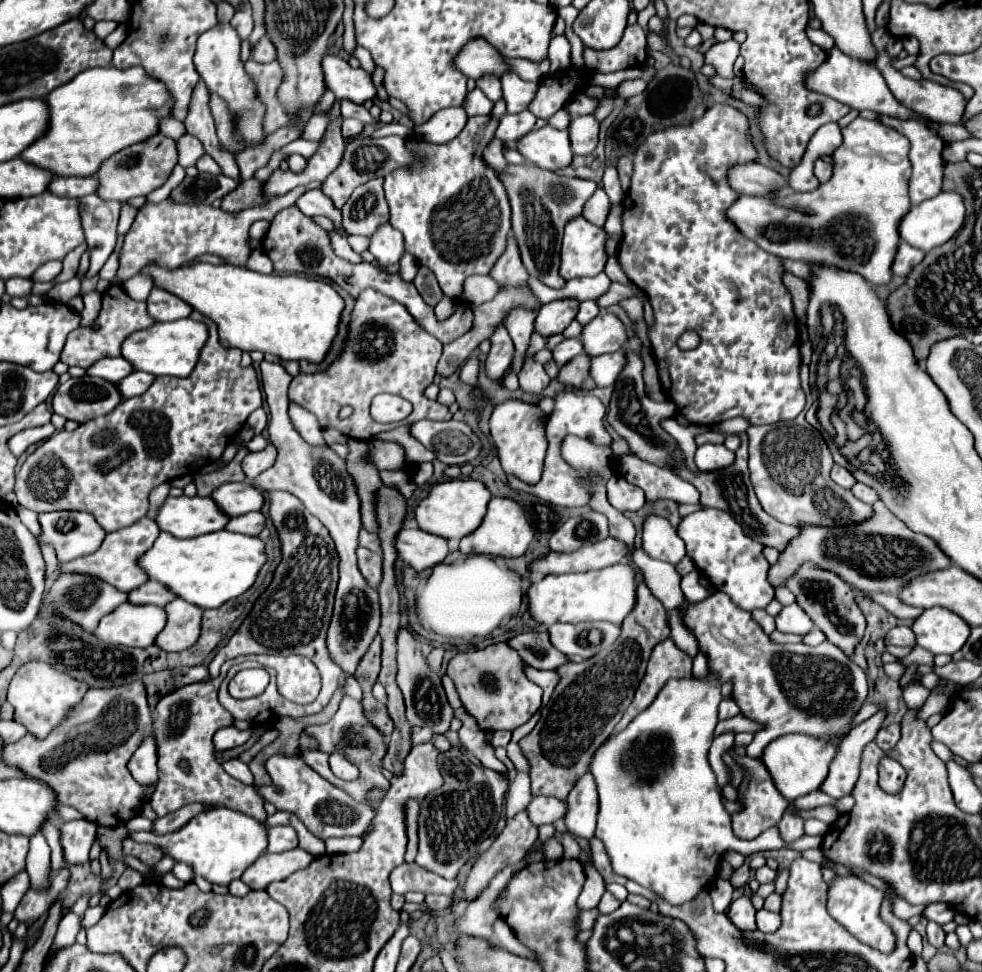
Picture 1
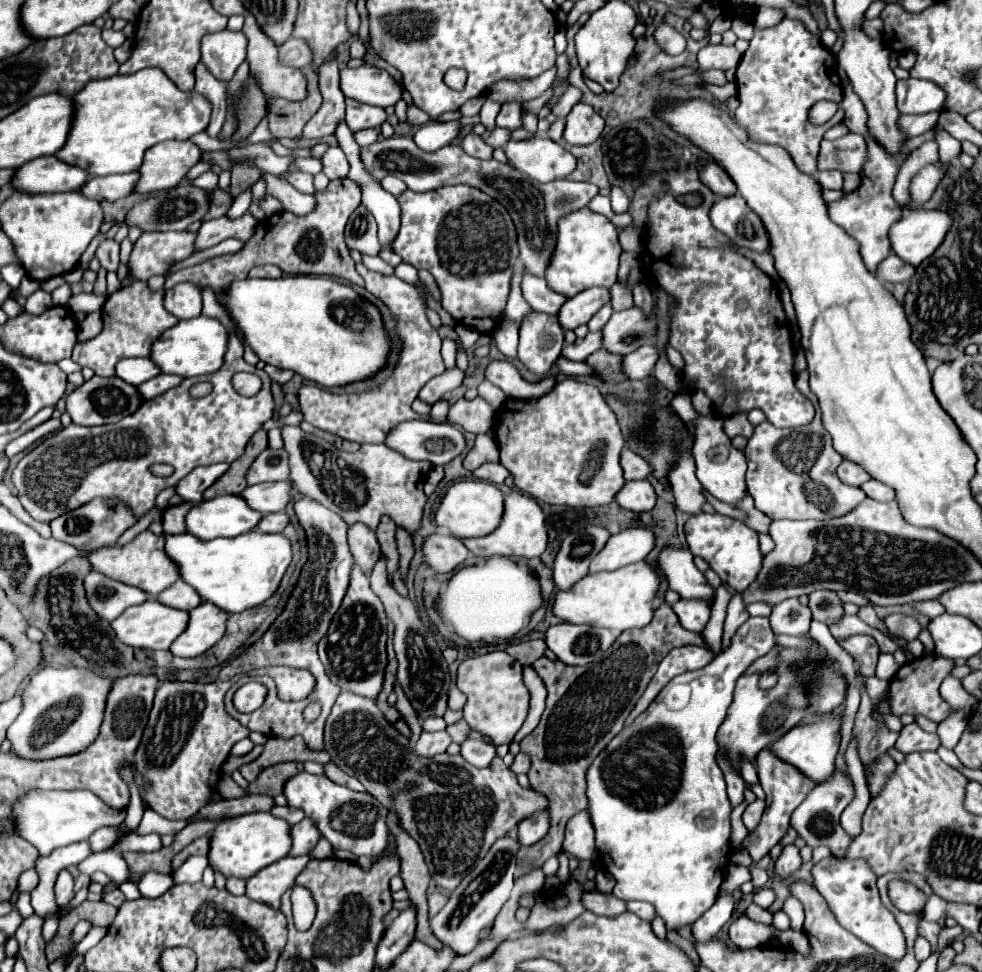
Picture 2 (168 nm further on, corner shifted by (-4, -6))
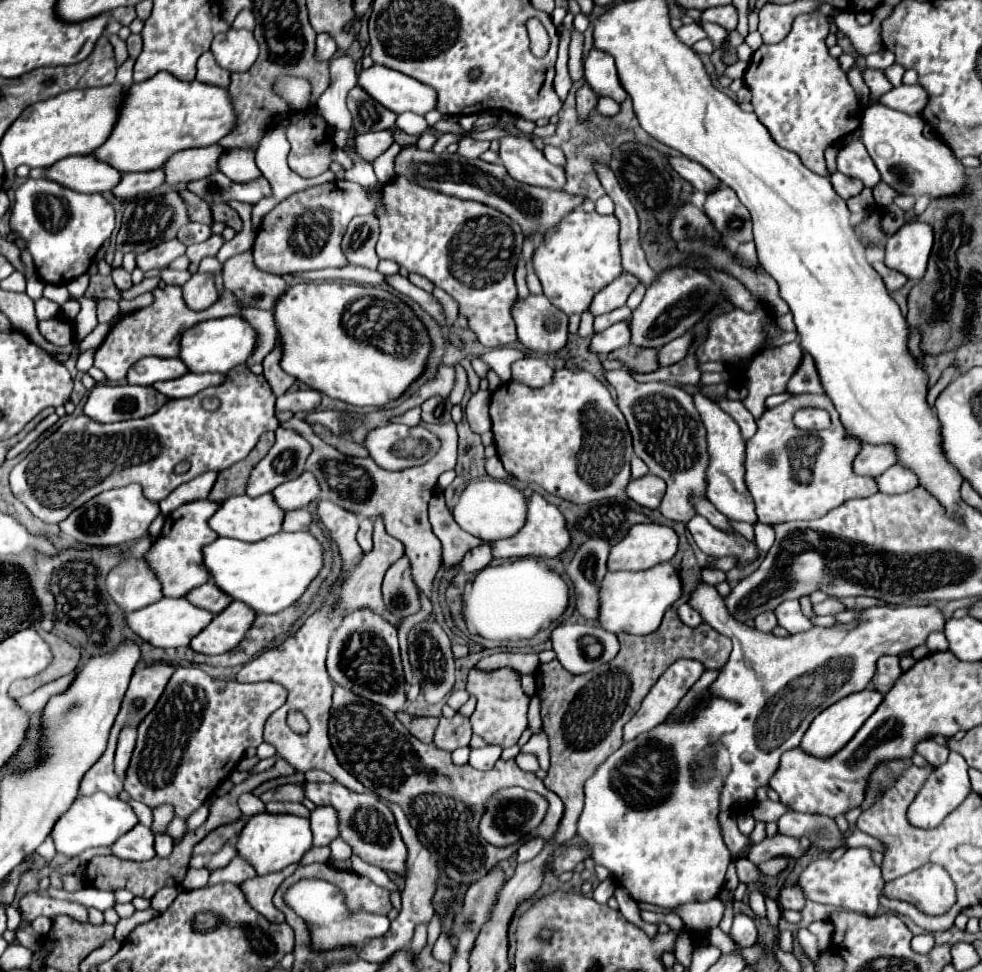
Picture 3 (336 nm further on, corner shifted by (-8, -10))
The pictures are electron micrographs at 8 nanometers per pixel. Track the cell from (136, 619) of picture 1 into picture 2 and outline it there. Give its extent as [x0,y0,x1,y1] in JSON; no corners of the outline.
[112,599,188,649]

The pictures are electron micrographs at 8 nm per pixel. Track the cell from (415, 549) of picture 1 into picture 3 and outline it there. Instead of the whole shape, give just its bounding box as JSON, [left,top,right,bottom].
[458,545,492,573]

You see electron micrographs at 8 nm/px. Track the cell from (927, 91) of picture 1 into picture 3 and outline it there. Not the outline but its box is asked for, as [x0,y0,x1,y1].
[880,83,928,115]

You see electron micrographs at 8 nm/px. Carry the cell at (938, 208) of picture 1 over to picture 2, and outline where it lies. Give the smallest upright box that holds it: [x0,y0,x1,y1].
[890,211,948,267]

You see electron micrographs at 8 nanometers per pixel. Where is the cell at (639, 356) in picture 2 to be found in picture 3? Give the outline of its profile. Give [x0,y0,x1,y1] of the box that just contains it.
[658,333,692,367]

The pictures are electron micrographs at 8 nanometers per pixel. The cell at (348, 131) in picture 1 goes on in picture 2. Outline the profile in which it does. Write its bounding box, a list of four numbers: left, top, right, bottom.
[354,129,378,147]

